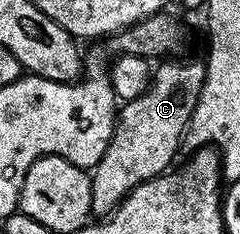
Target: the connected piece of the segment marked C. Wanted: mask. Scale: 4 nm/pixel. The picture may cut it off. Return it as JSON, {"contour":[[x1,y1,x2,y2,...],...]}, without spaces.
{"contour":[[163,60,154,67,151,85,140,96,128,102,123,102,117,110,115,135,109,140,109,148,105,148,105,156,90,171,91,176,91,212,95,216,110,216,114,214,120,202,127,193,137,188,150,178,158,178,168,169,167,166,175,158,175,153,181,150,183,131,193,116,193,108,199,99,203,81,207,75,206,65,199,62,175,62,179,60]]}

